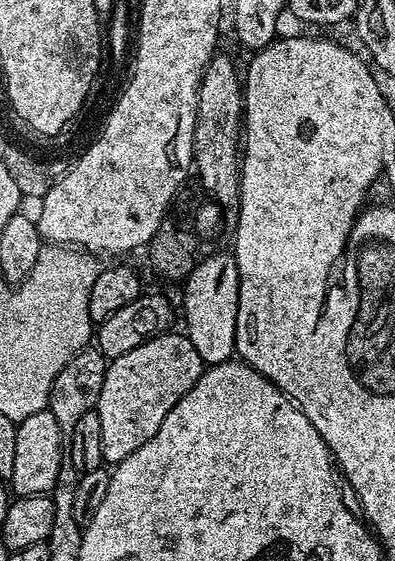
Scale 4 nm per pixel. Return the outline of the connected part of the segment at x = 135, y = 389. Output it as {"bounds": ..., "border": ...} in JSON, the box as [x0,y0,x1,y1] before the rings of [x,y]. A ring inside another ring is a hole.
{"bounds":[97,332,205,467],"border":[[[182,332],[162,333],[160,337],[133,347],[126,355],[114,358],[105,371],[97,412],[101,419],[101,451],[103,460],[114,467],[121,459],[129,459],[137,447],[149,443],[157,435],[165,415],[177,407],[193,383],[202,375],[205,366],[197,347]]]}

